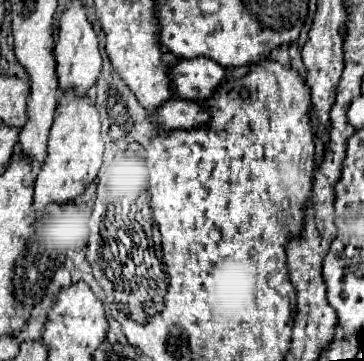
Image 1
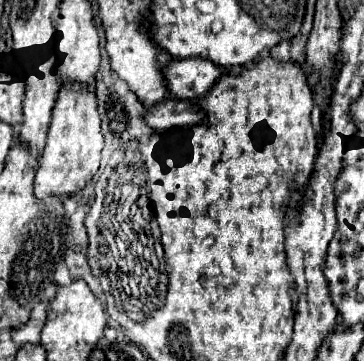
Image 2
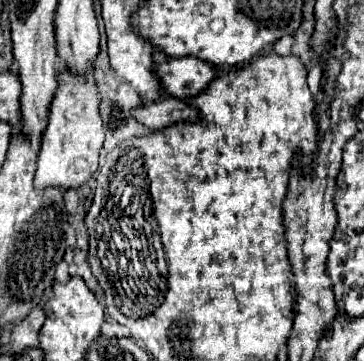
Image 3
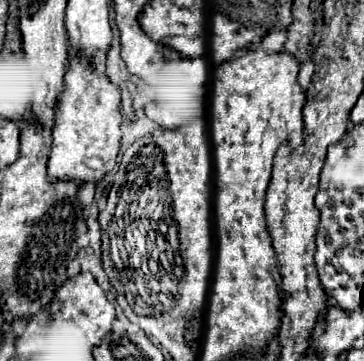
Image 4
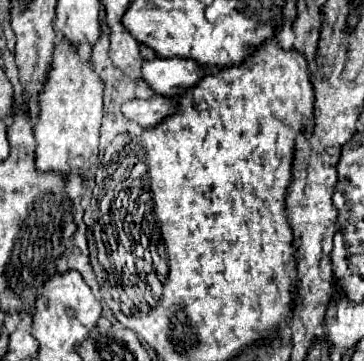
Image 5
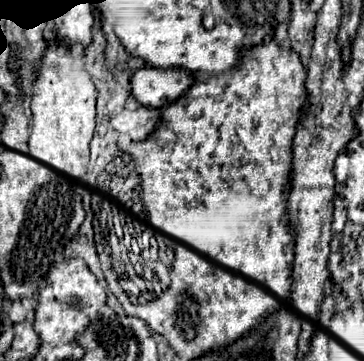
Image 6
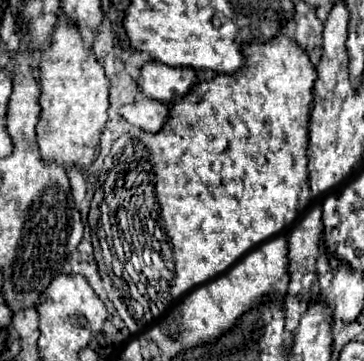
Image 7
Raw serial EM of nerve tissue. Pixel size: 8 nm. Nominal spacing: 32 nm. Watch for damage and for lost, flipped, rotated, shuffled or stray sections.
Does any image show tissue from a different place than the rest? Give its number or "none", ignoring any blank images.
none

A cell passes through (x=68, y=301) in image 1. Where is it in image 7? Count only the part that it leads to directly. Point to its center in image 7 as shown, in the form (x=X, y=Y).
(x=72, y=313)

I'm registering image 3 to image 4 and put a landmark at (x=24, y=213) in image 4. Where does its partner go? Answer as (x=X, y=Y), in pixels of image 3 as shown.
(x=13, y=213)

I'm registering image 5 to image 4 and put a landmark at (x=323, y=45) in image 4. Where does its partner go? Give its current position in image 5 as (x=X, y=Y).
(x=329, y=45)

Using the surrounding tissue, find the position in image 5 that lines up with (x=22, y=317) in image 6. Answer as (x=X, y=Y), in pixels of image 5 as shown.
(x=18, y=323)

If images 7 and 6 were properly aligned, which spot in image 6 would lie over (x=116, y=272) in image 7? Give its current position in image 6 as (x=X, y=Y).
(x=115, y=254)

